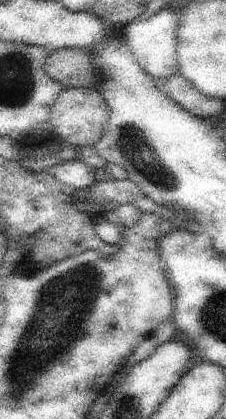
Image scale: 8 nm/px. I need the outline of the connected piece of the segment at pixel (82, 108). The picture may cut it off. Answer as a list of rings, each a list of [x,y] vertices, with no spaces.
[[[65,88],[57,97],[57,101],[51,106],[51,125],[54,129],[54,136],[62,142],[66,142],[71,146],[91,146],[94,145],[103,137],[103,132],[111,111],[107,101],[96,90],[91,88]]]

